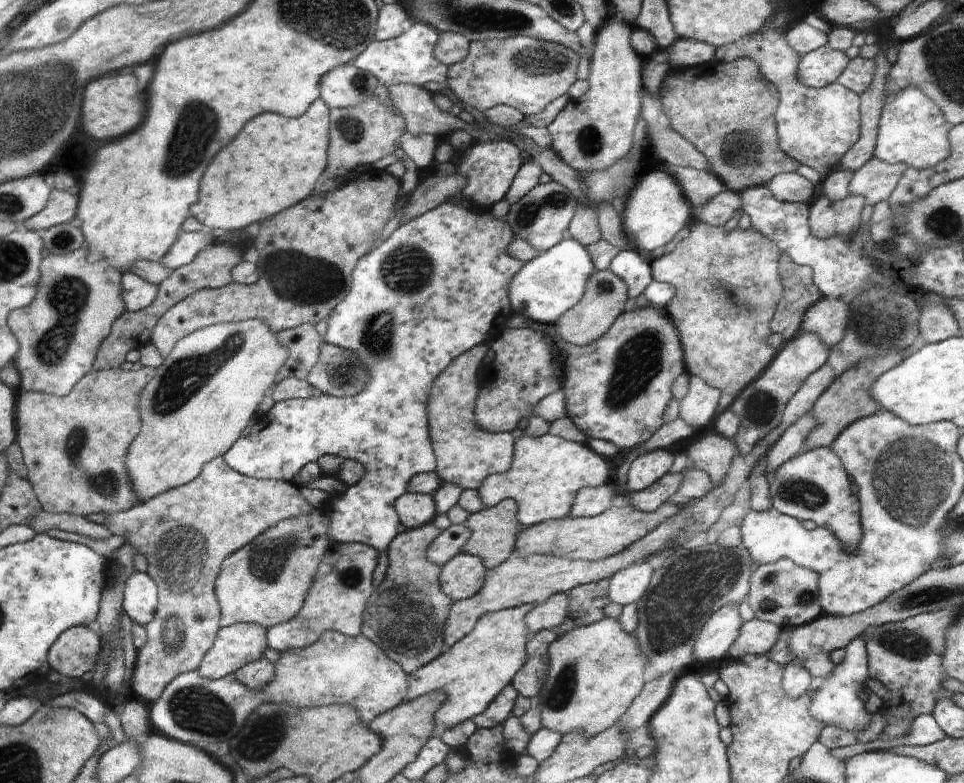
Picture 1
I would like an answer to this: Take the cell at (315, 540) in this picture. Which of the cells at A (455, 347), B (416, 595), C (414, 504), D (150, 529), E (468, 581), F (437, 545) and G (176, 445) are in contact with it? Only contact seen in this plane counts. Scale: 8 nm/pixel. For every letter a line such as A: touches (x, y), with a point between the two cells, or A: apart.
A: touches (327, 524)
B: apart
C: apart
D: touches (280, 522)
E: apart
F: apart
G: apart

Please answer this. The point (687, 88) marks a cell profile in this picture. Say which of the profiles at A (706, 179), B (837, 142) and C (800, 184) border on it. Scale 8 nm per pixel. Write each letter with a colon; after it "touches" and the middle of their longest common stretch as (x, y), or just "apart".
A: touches (718, 178)
B: touches (776, 124)
C: touches (780, 173)

